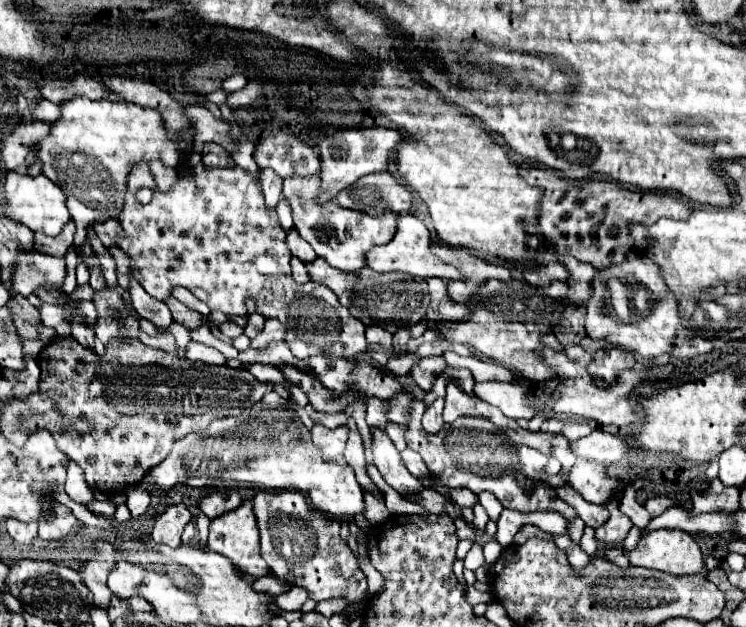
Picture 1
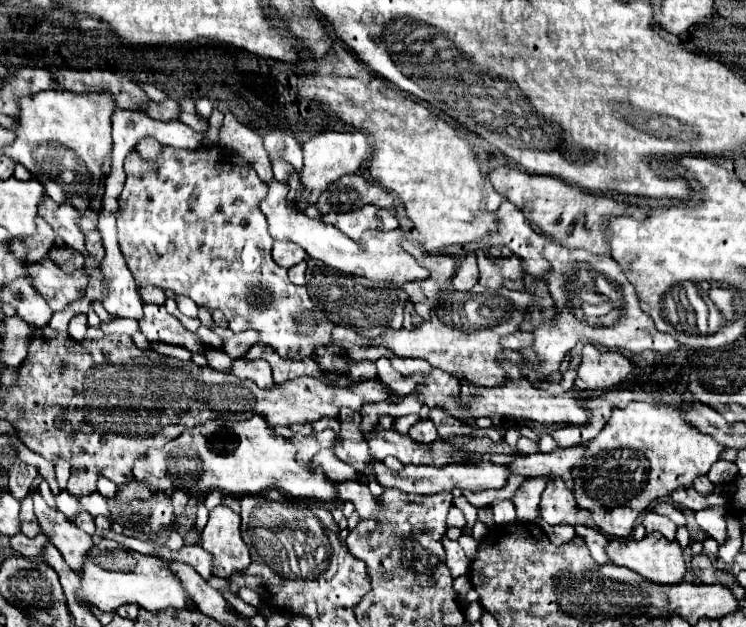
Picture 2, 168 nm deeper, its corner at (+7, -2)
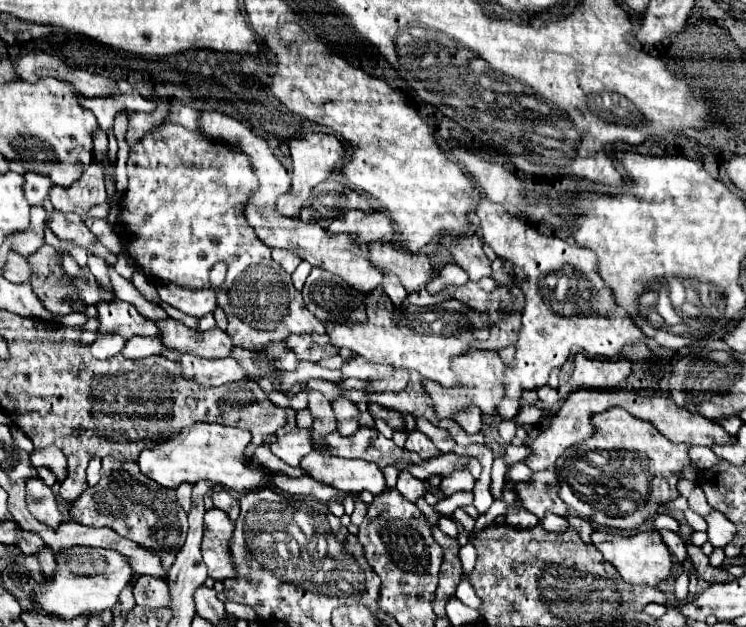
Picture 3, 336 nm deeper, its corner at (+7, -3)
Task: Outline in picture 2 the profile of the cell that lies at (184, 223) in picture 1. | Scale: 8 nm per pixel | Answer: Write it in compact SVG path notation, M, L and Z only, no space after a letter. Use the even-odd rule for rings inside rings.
M166 145L154 159L144 159L140 153L130 151L124 163L126 183L118 201L120 207L116 215L118 245L138 287L156 285L170 289L176 295L186 295L196 305L210 311L220 309L224 311L224 317L234 333L254 329L262 335L262 343L270 345L280 357L302 359L308 357L306 353L312 353L314 349L310 347L314 345L310 335L314 325L320 327L324 335L330 333L334 325L328 323L314 305L310 305L310 297L306 297L306 293L298 299L300 289L290 283L286 268L277 265L274 273L268 273L268 265L276 263L270 257L272 237L258 207L266 197L268 185L260 181L256 171L250 173L250 167L250 163L224 147L200 147L190 151ZM306 313L312 315L312 323L302 321Z

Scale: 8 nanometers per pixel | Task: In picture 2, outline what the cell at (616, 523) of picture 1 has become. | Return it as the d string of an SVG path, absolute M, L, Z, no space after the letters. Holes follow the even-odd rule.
M632 401L624 409L614 409L604 431L588 443L584 457L574 465L574 499L580 509L592 513L594 525L612 537L628 537L638 513L648 511L654 499L670 495L674 489L706 475L720 459L724 447L712 437L690 429L680 413L666 405Z

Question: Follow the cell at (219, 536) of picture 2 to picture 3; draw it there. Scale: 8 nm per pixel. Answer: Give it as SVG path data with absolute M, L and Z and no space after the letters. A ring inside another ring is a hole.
M212 508L204 516L204 540L202 540L202 556L208 566L208 576L212 580L234 578L236 568L230 558L230 538L234 532L234 524L230 522L224 510Z

